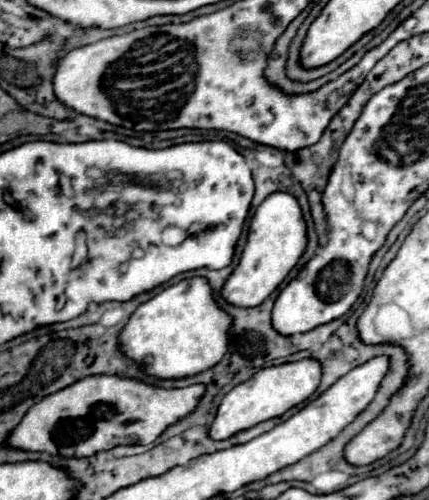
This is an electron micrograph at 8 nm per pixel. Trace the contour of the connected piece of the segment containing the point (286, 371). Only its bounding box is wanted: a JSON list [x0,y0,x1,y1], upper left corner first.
[209,359,319,439]

